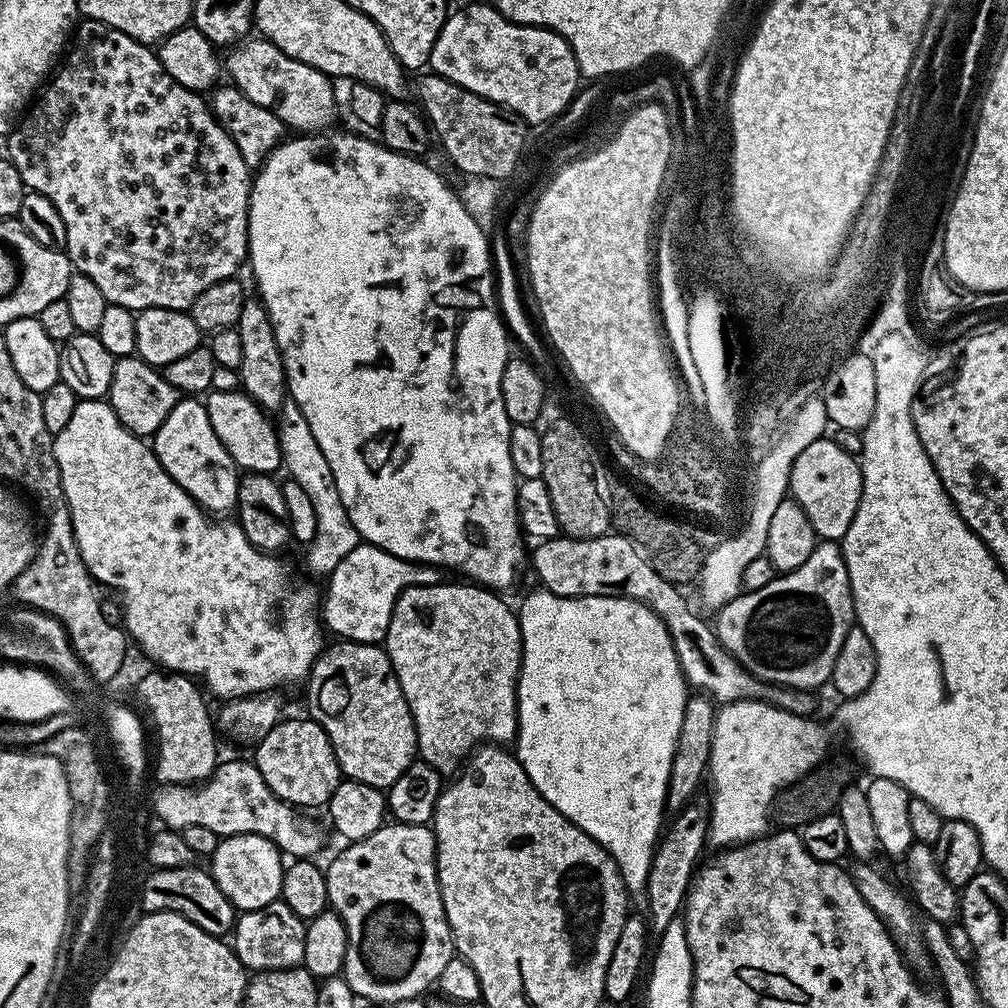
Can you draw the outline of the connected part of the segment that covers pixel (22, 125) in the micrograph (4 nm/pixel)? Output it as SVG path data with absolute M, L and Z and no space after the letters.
M84 18L75 29L70 48L73 48L73 52L67 53L68 65L64 69L61 67L47 81L38 99L27 109L26 115L7 137L7 159L17 167L25 189L42 194L50 198L50 202L54 202L54 210L58 210L58 214L62 214L62 222L66 222L66 251L73 269L90 278L90 282L96 283L109 304L128 308L134 314L147 308L165 308L179 312L191 309L194 298L198 298L198 294L202 294L206 286L233 279L237 275L236 271L245 267L248 258L248 207L253 173L246 162L242 162L242 154L238 154L234 138L226 134L226 130L212 115L205 97L174 82L174 78L166 74L159 55L149 45L140 44L134 38L108 28L102 22Z

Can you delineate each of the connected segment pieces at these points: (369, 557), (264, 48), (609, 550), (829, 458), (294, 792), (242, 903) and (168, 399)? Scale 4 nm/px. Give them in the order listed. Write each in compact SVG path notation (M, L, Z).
M361 542L327 577L328 586L321 599L321 623L329 633L334 632L338 635L335 637L342 640L356 644L383 643L397 598L414 585L441 584L445 576L443 569L432 564L404 561L380 547Z
M245 38L231 49L232 52L226 56L226 72L232 75L231 83L242 94L246 94L246 98L250 98L250 102L254 102L258 106L262 106L266 110L270 110L274 115L283 122L289 129L295 130L300 134L311 134L314 132L323 132L333 127L332 119L336 116L336 92L332 89L333 81L325 72L319 72L314 66L306 66L306 62L298 62L294 58L290 58L286 54L282 54L282 50L278 50L278 46L274 46L269 40L263 38Z
M617 532L592 539L573 540L559 536L541 541L530 554L532 564L541 584L547 591L560 597L620 596L640 601L654 610L666 626L680 663L685 681L693 689L711 698L717 705L733 704L739 700L766 700L777 708L785 708L799 716L811 717L816 700L811 691L802 688L785 688L765 684L752 676L722 646L716 629L696 612L688 609L688 600L677 585L662 578L631 540Z
M821 438L810 442L810 446L806 446L802 454L798 454L790 474L788 491L791 499L795 500L798 506L802 506L806 518L810 518L810 526L814 526L816 535L821 541L840 542L843 541L846 530L850 530L850 522L854 522L854 514L858 510L863 485L864 475L860 473L859 459L846 454L846 450L842 450L842 446L838 446L831 438Z
M284 718L276 723L255 745L254 763L268 789L279 800L285 800L300 810L312 810L308 808L327 805L340 784L342 773L326 730L322 730L322 726L311 718L303 719Z
M238 834L225 836L217 844L220 845L212 852L210 871L218 890L226 894L237 913L262 910L262 906L281 899L286 860L274 842L258 834Z
M121 356L114 366L114 378L106 397L108 405L118 414L118 422L126 426L135 436L141 438L155 437L156 431L170 418L170 412L182 399L182 393L164 377L163 371L147 364L139 356Z

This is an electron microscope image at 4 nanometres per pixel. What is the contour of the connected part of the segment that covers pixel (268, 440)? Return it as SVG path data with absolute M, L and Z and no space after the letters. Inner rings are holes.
M243 390L235 392L214 392L209 391L206 396L206 407L210 426L214 426L214 434L226 446L230 458L235 462L237 469L244 472L266 472L276 474L281 471L282 461L280 458L280 438L275 423L268 421L269 413L255 403Z

